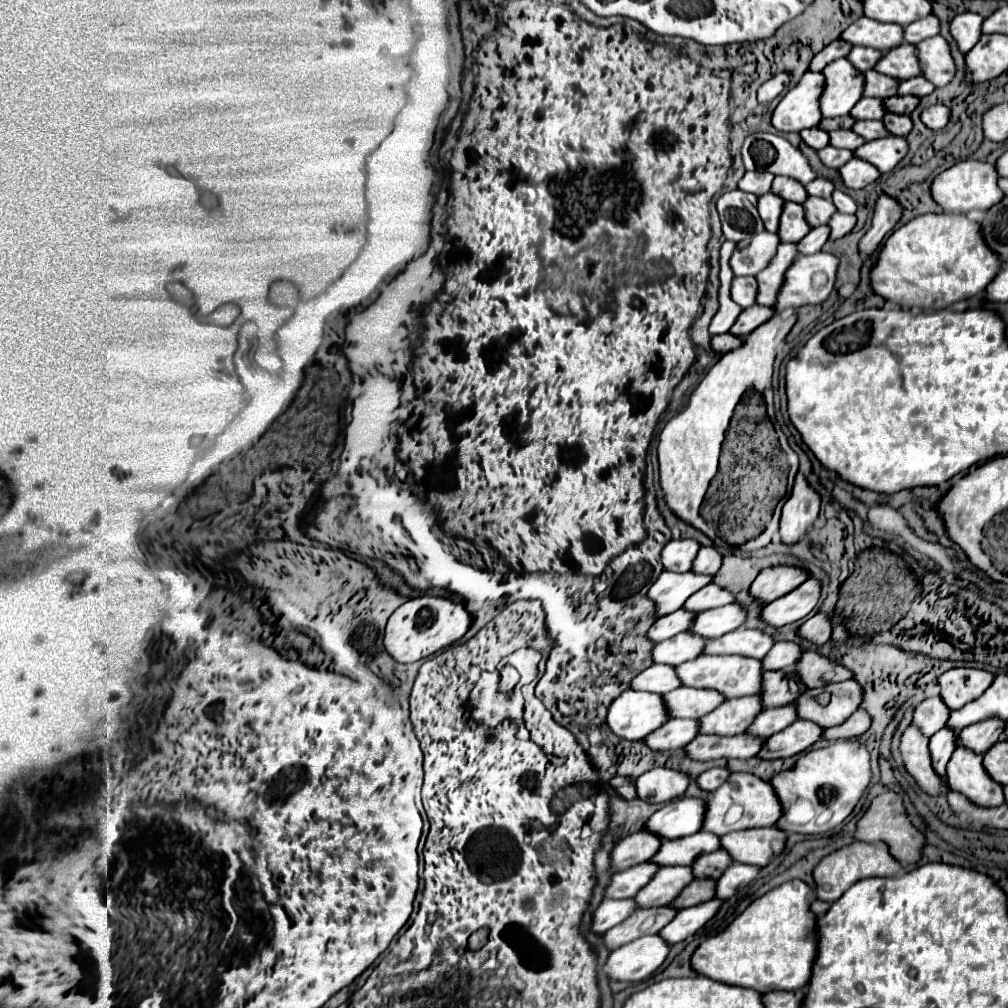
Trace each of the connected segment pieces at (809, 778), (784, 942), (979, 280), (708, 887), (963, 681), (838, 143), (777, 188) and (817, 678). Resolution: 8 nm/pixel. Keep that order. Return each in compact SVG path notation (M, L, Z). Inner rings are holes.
M835 741L823 749L813 749L797 759L797 763L773 775L769 781L781 803L777 829L787 833L819 835L837 827L857 805L871 779L869 753L863 745L851 741Z
M787 881L765 895L753 899L743 913L739 913L723 931L719 931L715 937L709 937L703 941L691 955L691 969L703 977L709 977L713 981L721 981L725 985L755 989L759 993L769 991L795 991L805 989L809 983L811 963L815 957L815 915L809 911L807 895L813 889L809 889L803 881Z
M929 213L895 229L871 269L871 289L889 303L913 309L945 309L961 299L979 297L997 275L997 259L985 249L977 223L959 213Z
M705 879L705 881L691 881L683 887L683 891L667 905L673 909L683 909L683 907L693 907L699 905L701 901L709 901L713 899L713 879Z
M949 669L945 671L937 683L941 687L939 697L949 709L959 709L965 703L977 699L993 681L993 675L981 669Z
M839 129L839 131L831 131L829 133L829 145L839 147L839 149L857 149L859 145L863 145L865 139L857 137L857 133L853 133L851 129Z
M775 177L771 193L777 193L783 201L795 201L795 203L801 203L807 197L803 185L793 181L791 177Z
M807 651L803 653L793 669L801 683L807 689L815 689L815 687L825 687L829 683L839 683L839 681L847 681L849 679L849 671L841 665L837 665L835 661L831 661L829 657L823 657L815 651Z

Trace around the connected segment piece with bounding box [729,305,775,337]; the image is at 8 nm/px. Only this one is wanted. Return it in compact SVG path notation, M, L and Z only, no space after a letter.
M751 305L747 309L741 311L741 315L737 317L735 325L729 329L729 333L737 335L737 337L745 337L747 333L751 333L753 329L757 329L757 325L763 325L769 317L773 317L773 309L771 307L763 307L763 305Z

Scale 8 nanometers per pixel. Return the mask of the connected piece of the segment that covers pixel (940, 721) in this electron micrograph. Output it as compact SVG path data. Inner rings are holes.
M931 697L915 707L911 725L919 727L919 731L925 737L931 737L933 733L937 733L939 729L945 727L947 717L949 717L949 709L945 709L945 705L941 705L939 697Z

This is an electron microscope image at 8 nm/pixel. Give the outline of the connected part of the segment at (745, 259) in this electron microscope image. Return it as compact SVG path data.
M757 233L755 237L747 237L739 241L729 265L735 275L757 275L769 261L773 259L773 249L777 249L779 241L773 233Z

